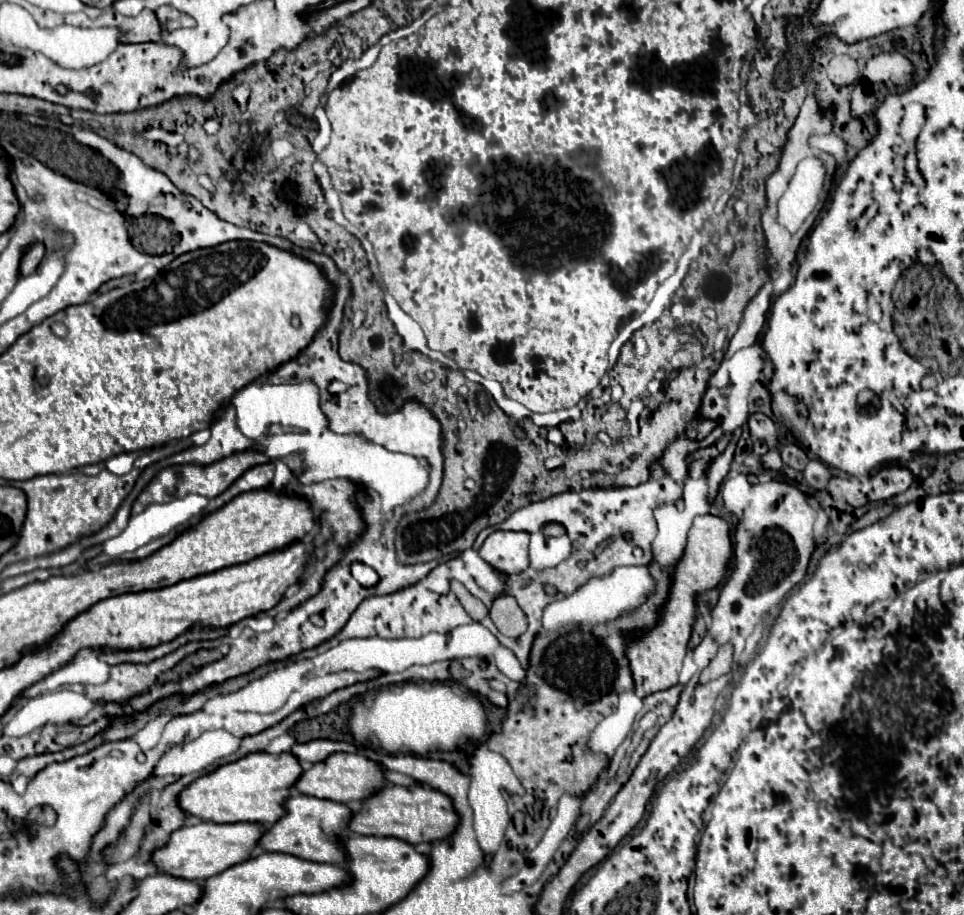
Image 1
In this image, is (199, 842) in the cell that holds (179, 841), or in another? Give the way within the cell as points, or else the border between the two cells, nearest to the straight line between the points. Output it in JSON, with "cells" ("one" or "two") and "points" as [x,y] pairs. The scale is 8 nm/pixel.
{"cells":"one","points":[[189,844]]}

